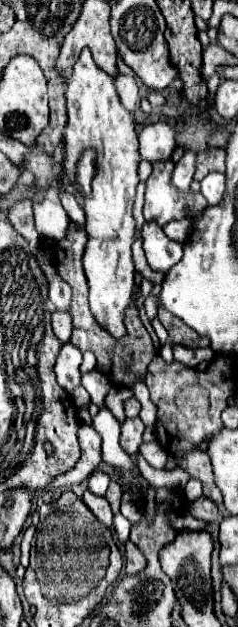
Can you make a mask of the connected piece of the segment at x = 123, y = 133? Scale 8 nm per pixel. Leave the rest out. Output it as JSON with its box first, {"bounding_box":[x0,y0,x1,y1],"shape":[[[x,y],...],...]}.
{"bounding_box":[63,49,139,339],"shape":[[[83,49],[77,63],[67,79],[67,129],[65,129],[65,161],[63,167],[67,175],[75,175],[75,165],[85,147],[99,149],[97,175],[91,183],[91,197],[81,199],[85,209],[85,229],[89,233],[89,243],[83,255],[83,269],[89,281],[89,305],[99,325],[103,325],[117,339],[125,335],[123,313],[131,301],[133,293],[133,253],[131,245],[135,241],[133,223],[133,201],[135,189],[139,185],[137,177],[137,131],[135,117],[119,101],[115,81],[107,75],[91,57],[89,49]]]}

